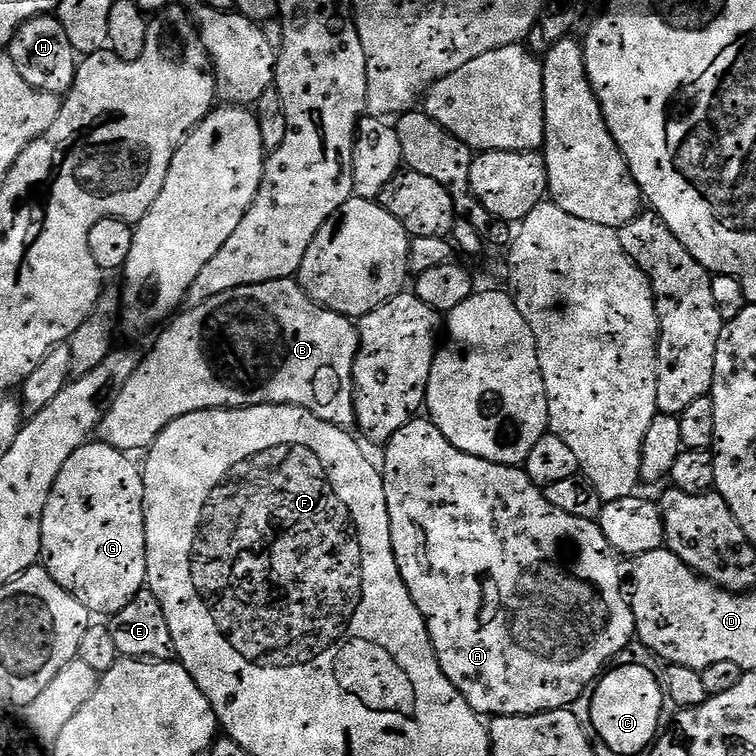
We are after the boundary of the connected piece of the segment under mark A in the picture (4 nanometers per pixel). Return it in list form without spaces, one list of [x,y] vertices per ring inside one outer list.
[[[414,418],[390,438],[384,452],[382,475],[386,490],[386,506],[390,514],[390,534],[394,558],[410,590],[410,598],[418,606],[428,623],[428,633],[436,651],[442,674],[450,678],[452,685],[470,702],[470,706],[481,717],[533,716],[539,712],[553,712],[559,708],[571,709],[572,703],[597,683],[604,667],[610,663],[623,648],[634,640],[636,623],[629,597],[620,589],[620,564],[618,553],[606,542],[599,523],[586,518],[574,518],[574,514],[565,514],[558,506],[546,502],[543,491],[519,467],[511,464],[495,464],[477,456],[458,450],[438,430],[431,419]]]

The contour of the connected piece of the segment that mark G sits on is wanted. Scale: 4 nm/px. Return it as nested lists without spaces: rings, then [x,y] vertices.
[[[89,442],[82,445],[70,458],[66,458],[66,466],[62,466],[62,474],[58,474],[58,482],[54,482],[54,490],[50,490],[50,498],[46,502],[46,510],[42,514],[42,538],[40,539],[40,555],[43,557],[43,567],[48,569],[50,578],[58,582],[82,606],[88,608],[89,613],[98,615],[100,618],[110,618],[122,606],[129,604],[137,594],[145,591],[148,571],[146,570],[146,526],[144,525],[144,473],[135,464],[135,459],[129,458],[125,453],[119,452],[109,444],[103,442]]]

